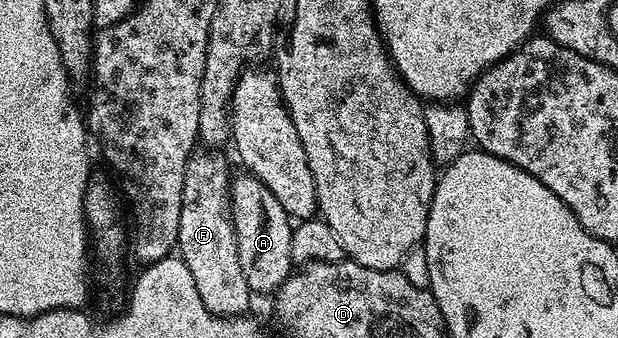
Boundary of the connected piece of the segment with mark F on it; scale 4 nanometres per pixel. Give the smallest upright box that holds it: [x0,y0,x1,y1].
[177,150,253,318]

